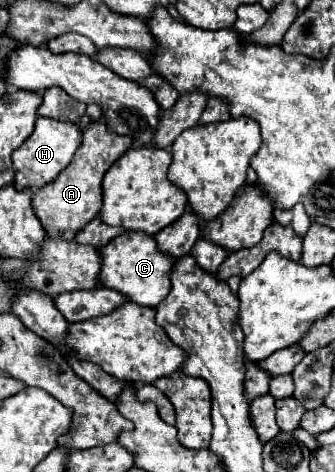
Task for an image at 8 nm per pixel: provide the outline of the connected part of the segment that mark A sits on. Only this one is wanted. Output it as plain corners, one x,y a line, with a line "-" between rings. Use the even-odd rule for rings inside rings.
103,117
93,121
87,129
83,129
83,143
79,147
79,153
75,153
71,165
63,169
63,173
59,173
59,177
51,181
51,185
45,185
33,197
35,215
39,217
43,229
47,231
47,237
61,237
73,241
75,235
99,215
103,205
101,181
107,169
115,163
115,159
119,159
129,147
131,139
111,133

